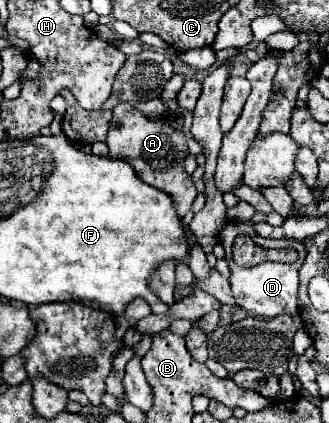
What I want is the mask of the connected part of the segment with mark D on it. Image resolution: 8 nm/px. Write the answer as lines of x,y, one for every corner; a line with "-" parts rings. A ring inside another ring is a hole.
256,212
250,220
246,222
230,222
226,224
222,230
220,230
220,242
226,250
226,262
230,264
230,284
232,284
232,292
234,292
234,298
238,302
240,308
248,310
248,314
252,316
268,316
268,318
274,318
274,316
282,316
282,314
290,314
290,316
296,316
298,314
298,272
304,264
304,258
306,258
306,246
304,242
300,240
292,240
292,238
280,238
280,240
272,240
272,238
260,238
256,232
254,232
254,224
256,222
262,222
266,220
266,214
262,212
-
236,236
250,236
254,240
254,244
262,246
262,248
296,248
298,250
298,260
294,264
282,264
282,262
262,262
254,268
242,268
238,266
234,260
232,260
232,242

